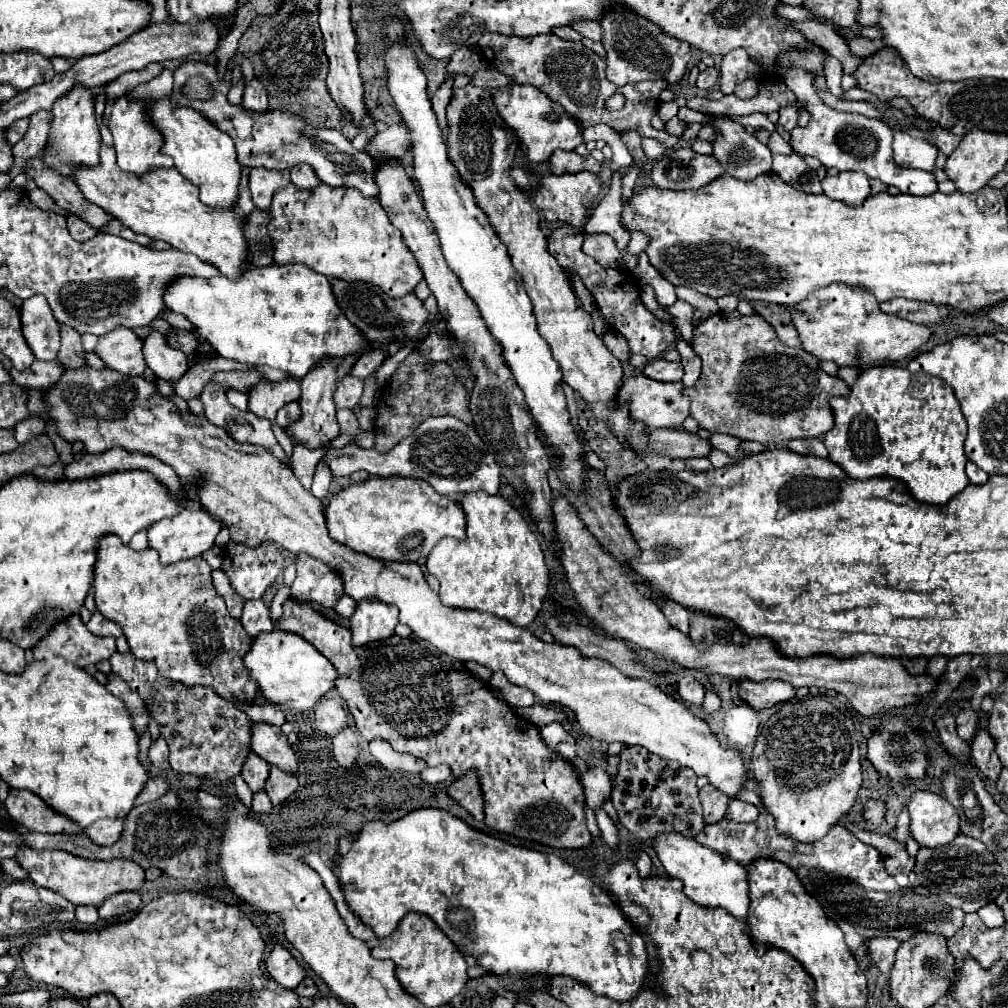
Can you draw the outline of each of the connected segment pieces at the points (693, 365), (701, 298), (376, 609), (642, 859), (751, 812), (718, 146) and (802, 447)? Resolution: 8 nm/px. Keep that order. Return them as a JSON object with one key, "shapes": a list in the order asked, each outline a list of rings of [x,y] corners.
{"shapes":[[[[678,342],[678,344],[676,344],[676,350],[678,350],[680,362],[682,362],[682,366],[684,366],[682,384],[684,384],[684,386],[696,384],[696,380],[698,380],[698,376],[700,376],[700,370],[702,370],[700,358],[694,354],[692,346],[686,344],[686,342]]],[[[676,288],[676,294],[678,294],[678,298],[680,298],[680,300],[686,300],[688,304],[692,304],[696,310],[704,312],[706,316],[712,316],[712,314],[720,312],[720,308],[718,308],[716,300],[712,300],[712,298],[704,296],[704,294],[696,292],[696,290],[688,290],[688,288]]],[[[376,598],[362,600],[356,606],[354,616],[350,618],[354,646],[364,646],[368,642],[390,638],[394,634],[396,624],[398,624],[396,606],[384,604]]],[[[638,852],[638,862],[636,862],[636,868],[638,868],[640,880],[650,878],[650,868],[652,868],[652,862],[650,862],[650,858],[648,858],[648,854],[646,854],[646,852]]],[[[730,800],[728,804],[728,814],[726,818],[732,820],[732,822],[754,822],[758,818],[758,808],[754,804],[748,804],[748,802],[742,802],[742,800]]],[[[716,116],[710,124],[716,126],[718,132],[712,156],[726,174],[738,180],[754,180],[756,176],[772,170],[772,152],[748,134],[742,124],[730,120],[728,116]]],[[[820,438],[792,440],[792,442],[786,444],[786,448],[796,452],[796,454],[802,454],[802,456],[820,456],[820,458],[828,456],[828,450],[826,450],[826,446],[824,446],[824,442]]]]}

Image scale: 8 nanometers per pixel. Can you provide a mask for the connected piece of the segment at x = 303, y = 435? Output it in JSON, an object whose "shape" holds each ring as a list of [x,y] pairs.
{"shape":[[[350,354],[346,358],[320,358],[316,366],[306,374],[304,380],[300,380],[302,386],[302,396],[300,396],[300,408],[302,408],[302,418],[292,426],[290,438],[296,438],[296,444],[304,444],[308,448],[318,448],[318,446],[328,446],[336,436],[338,436],[338,422],[336,422],[336,406],[332,402],[332,394],[336,388],[336,378],[342,378],[348,374],[358,360],[356,354]]]}

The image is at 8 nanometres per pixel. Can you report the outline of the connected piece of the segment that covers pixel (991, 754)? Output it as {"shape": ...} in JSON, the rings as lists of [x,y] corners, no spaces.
{"shape":[[[982,730],[974,740],[972,740],[972,748],[970,748],[972,760],[976,764],[976,768],[992,782],[998,780],[1000,770],[1002,770],[1002,762],[998,758],[998,754],[994,752],[994,742],[992,736]]]}

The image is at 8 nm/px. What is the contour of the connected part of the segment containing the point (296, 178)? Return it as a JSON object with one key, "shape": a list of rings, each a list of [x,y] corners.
{"shape":[[[296,164],[290,170],[290,176],[292,176],[292,182],[300,188],[314,188],[318,184],[318,178],[316,178],[312,166],[308,166],[308,164]]]}

